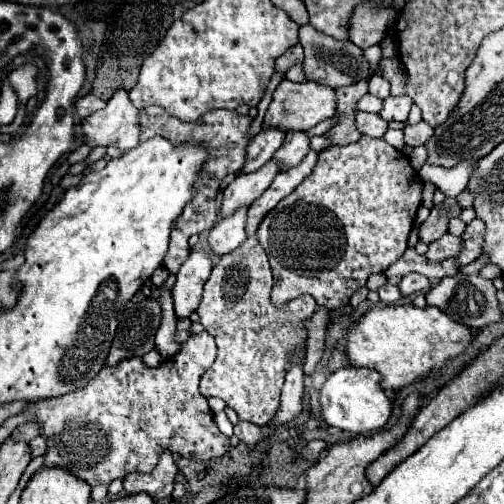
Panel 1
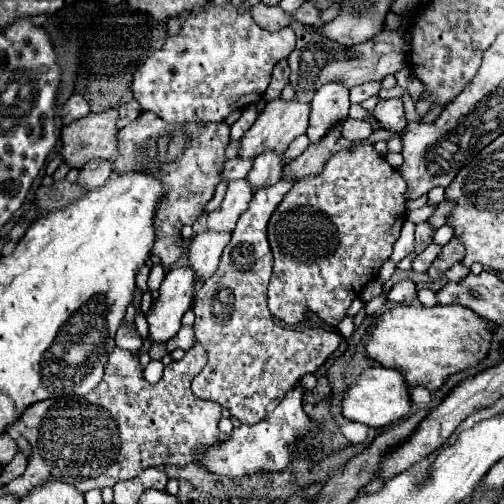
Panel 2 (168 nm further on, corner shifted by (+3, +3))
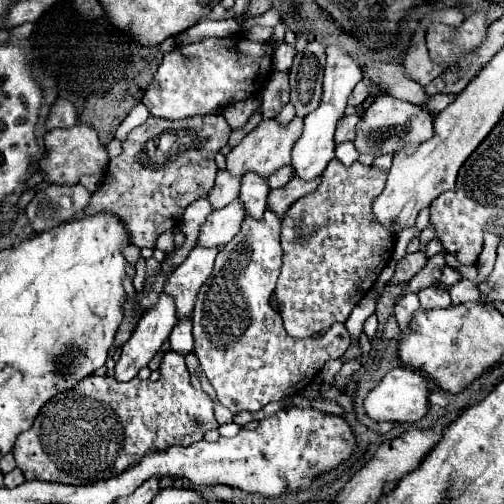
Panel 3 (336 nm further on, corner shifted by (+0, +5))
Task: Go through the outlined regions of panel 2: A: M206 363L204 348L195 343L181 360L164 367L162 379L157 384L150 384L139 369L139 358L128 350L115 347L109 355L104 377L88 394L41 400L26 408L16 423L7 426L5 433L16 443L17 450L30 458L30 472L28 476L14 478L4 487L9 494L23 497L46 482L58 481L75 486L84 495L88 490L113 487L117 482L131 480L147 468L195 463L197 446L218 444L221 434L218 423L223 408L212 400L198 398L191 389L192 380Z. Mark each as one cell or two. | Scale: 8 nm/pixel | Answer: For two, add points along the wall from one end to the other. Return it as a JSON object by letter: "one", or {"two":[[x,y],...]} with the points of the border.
{"A":"one"}

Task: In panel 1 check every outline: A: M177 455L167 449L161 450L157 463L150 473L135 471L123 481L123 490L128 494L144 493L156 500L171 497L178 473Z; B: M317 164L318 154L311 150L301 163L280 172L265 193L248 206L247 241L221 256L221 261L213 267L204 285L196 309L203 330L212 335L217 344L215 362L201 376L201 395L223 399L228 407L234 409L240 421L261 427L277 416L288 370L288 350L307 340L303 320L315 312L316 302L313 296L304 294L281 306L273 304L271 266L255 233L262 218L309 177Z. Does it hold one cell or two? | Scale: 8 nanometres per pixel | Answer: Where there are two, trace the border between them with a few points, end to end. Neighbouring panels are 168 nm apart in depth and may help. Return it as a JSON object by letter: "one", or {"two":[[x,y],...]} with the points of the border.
{"A":"one","B":"one"}

